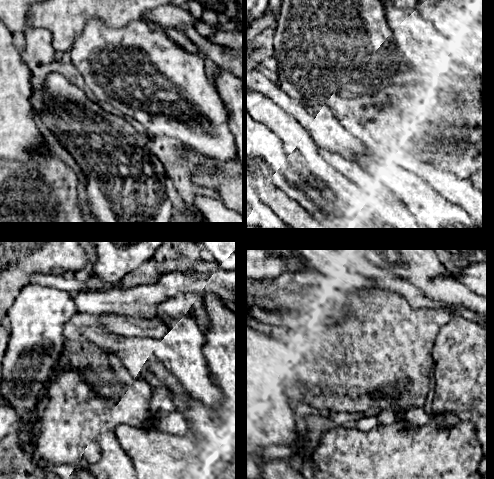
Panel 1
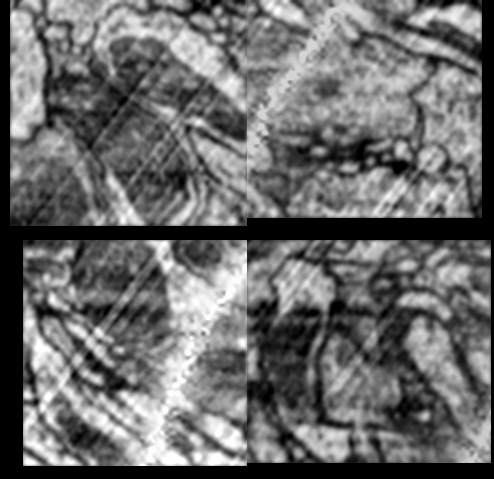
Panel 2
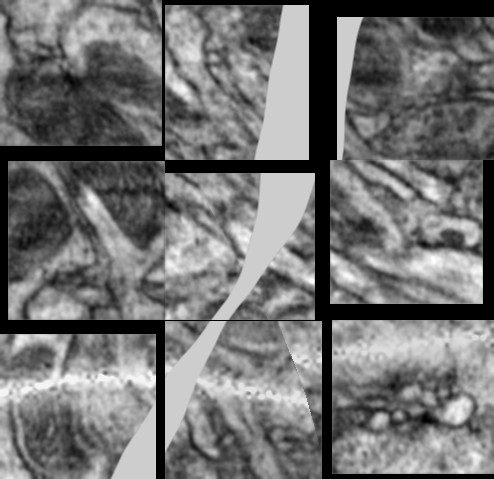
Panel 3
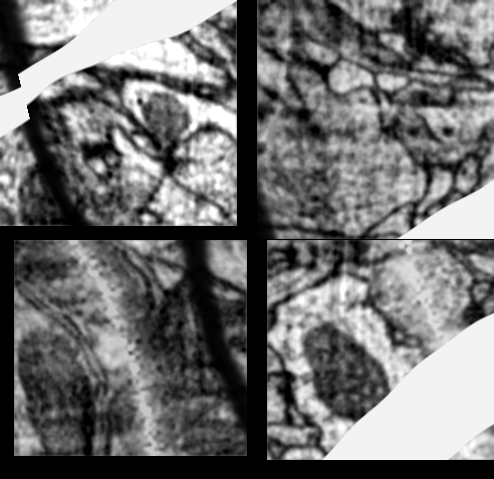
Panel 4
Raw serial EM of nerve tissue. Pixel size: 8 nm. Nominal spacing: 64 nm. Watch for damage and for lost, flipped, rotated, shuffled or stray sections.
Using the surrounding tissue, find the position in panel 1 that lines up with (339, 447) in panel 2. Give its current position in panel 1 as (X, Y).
(95, 453)

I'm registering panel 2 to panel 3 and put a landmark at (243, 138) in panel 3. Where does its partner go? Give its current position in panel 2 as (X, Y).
(77, 400)

